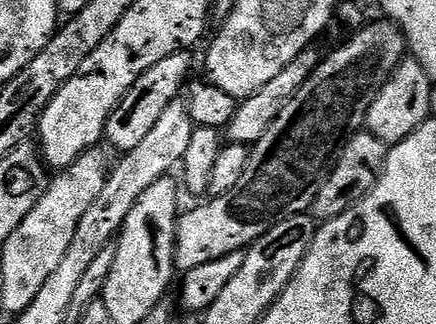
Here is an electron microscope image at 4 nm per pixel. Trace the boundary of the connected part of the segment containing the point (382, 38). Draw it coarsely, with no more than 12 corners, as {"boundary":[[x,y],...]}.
{"boundary":[[356,29],[252,145],[243,178],[180,213],[175,268],[312,209],[339,145],[406,59]]}

